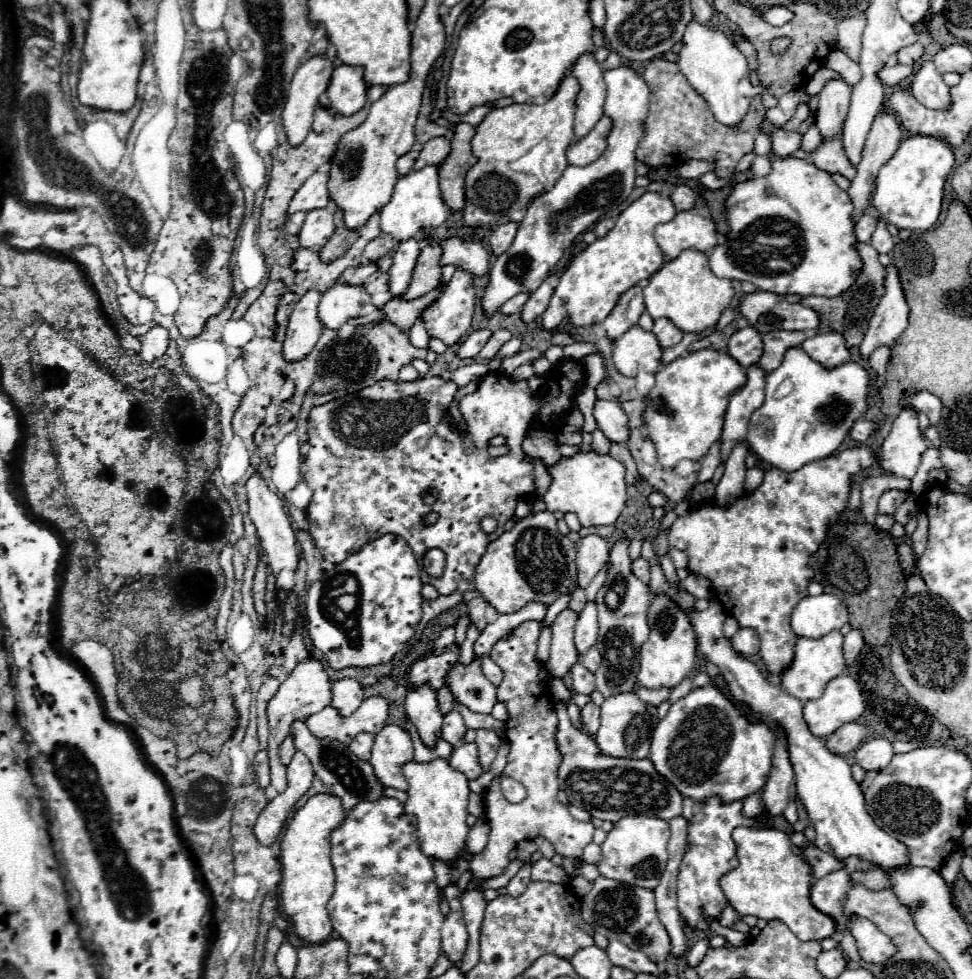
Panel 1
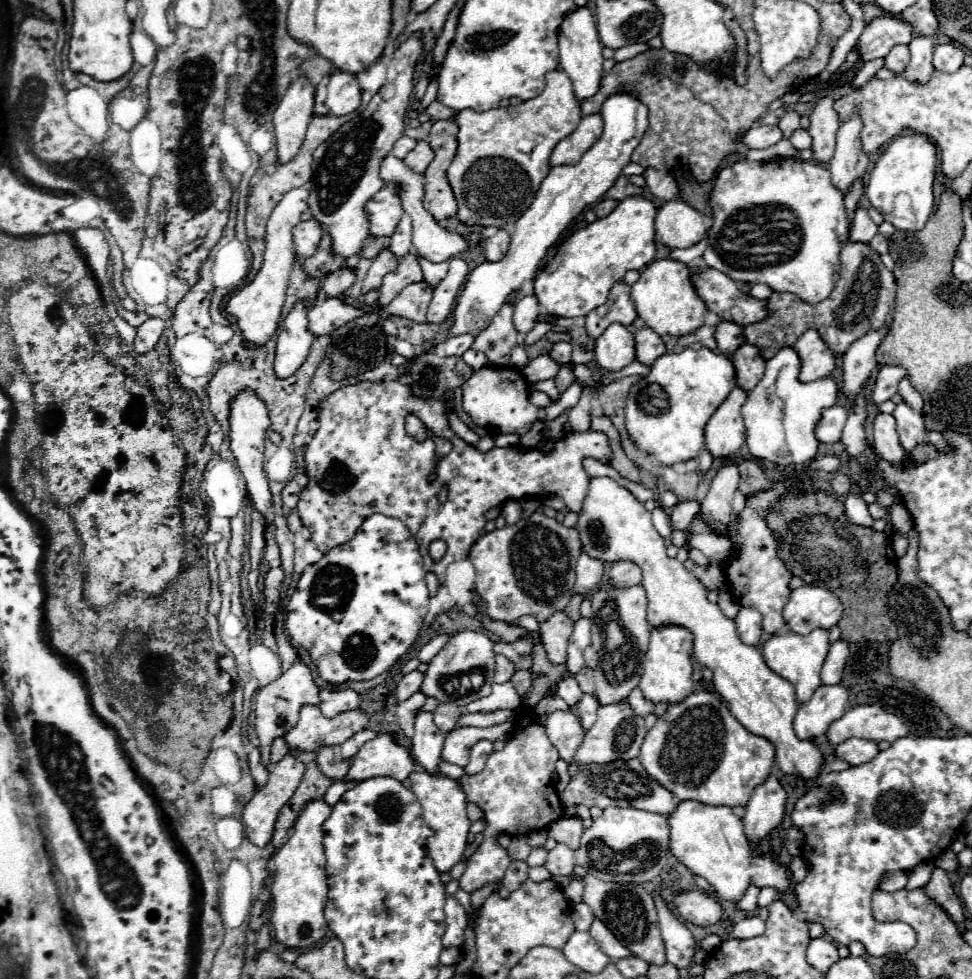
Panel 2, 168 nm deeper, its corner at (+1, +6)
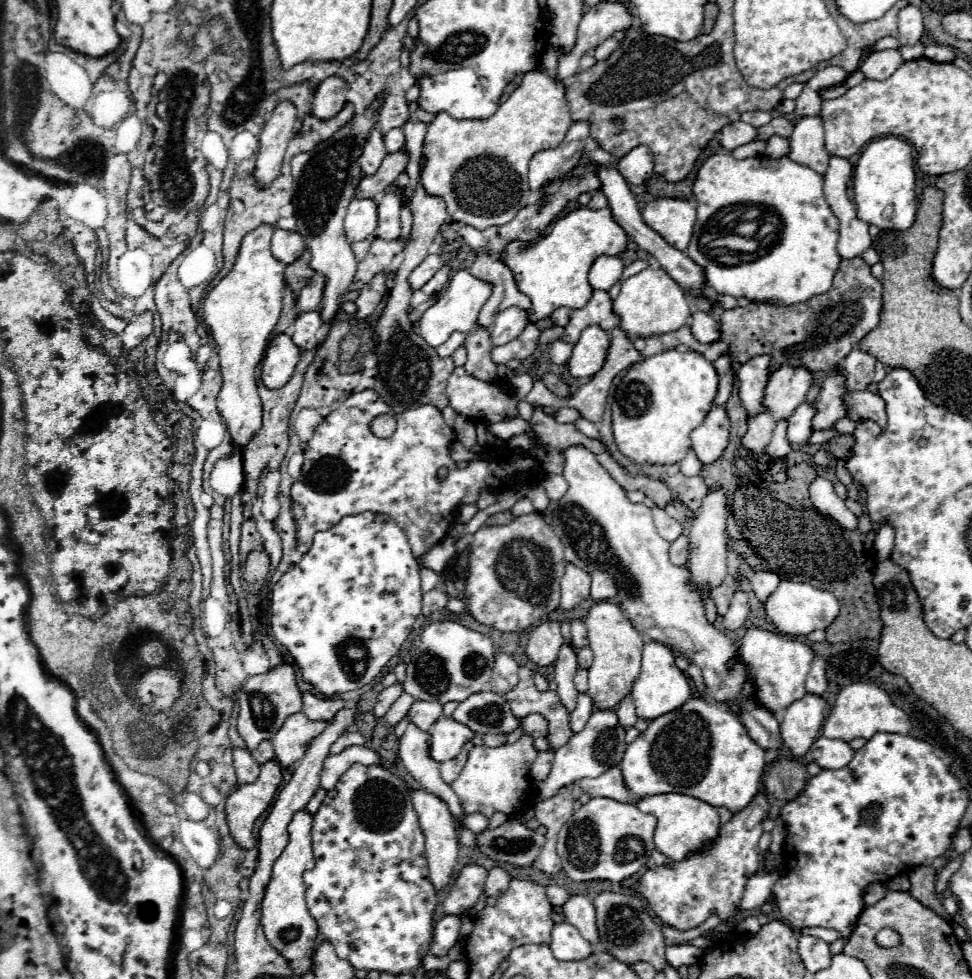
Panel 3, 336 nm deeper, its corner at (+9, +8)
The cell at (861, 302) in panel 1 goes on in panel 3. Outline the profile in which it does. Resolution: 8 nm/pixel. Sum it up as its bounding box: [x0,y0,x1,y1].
[720,258,882,372]

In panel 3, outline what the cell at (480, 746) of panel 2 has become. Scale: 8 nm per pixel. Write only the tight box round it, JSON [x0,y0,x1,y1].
[440,742,474,784]

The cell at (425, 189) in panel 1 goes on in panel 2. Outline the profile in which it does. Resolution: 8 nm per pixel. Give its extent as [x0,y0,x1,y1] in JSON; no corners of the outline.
[368,186,404,236]

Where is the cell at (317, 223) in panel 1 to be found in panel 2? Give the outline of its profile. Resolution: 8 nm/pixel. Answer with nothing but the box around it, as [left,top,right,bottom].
[294,218,322,258]

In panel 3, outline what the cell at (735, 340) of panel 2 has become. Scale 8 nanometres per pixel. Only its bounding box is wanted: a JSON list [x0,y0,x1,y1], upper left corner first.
[690,312,720,344]

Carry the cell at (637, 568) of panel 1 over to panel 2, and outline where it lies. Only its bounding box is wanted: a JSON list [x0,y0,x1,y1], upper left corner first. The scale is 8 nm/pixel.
[610,562,640,586]

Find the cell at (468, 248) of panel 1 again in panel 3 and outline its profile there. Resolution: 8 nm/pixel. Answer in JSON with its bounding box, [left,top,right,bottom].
[360,128,386,176]

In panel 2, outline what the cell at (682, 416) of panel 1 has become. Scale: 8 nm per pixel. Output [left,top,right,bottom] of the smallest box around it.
[626,348,736,466]

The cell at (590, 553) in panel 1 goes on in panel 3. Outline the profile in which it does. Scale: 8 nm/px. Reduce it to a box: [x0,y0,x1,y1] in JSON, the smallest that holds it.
[560,564,590,610]

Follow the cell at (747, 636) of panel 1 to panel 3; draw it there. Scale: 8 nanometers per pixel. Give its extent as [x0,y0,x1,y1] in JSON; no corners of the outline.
[724,590,750,630]

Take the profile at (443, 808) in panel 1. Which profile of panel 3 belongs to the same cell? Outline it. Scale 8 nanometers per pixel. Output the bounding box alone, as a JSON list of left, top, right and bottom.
[412,790,458,892]

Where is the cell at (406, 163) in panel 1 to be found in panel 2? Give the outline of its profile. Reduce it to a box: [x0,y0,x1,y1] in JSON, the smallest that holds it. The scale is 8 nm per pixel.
[392,136,418,160]

